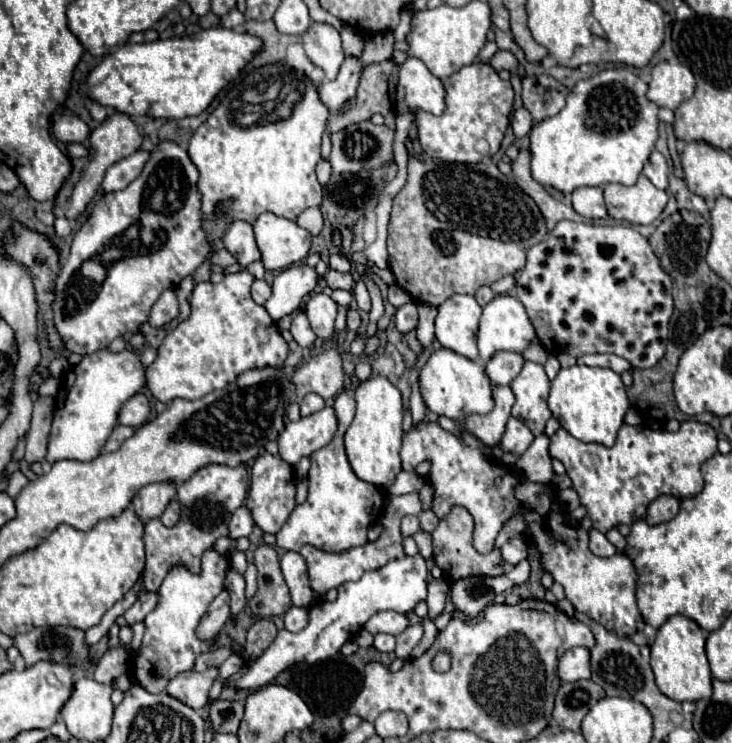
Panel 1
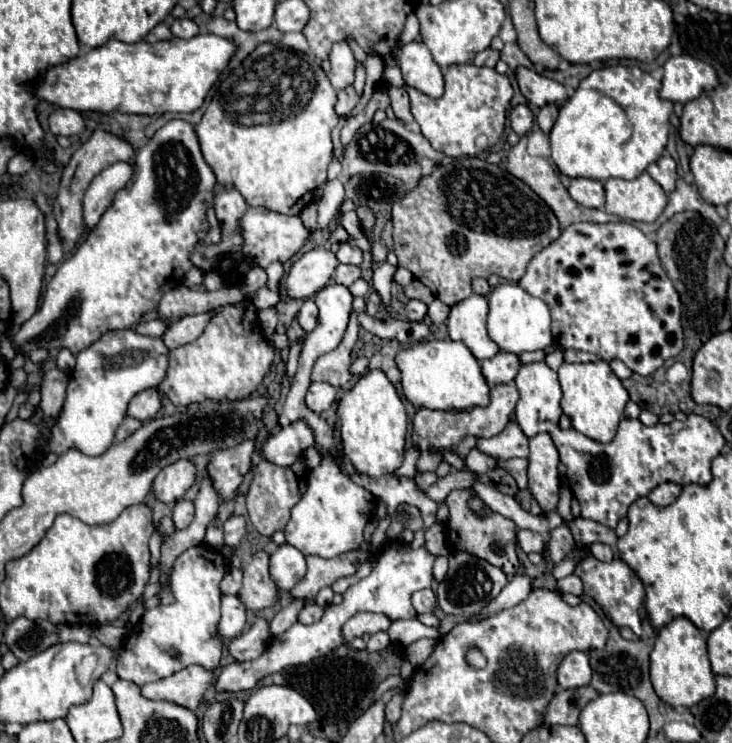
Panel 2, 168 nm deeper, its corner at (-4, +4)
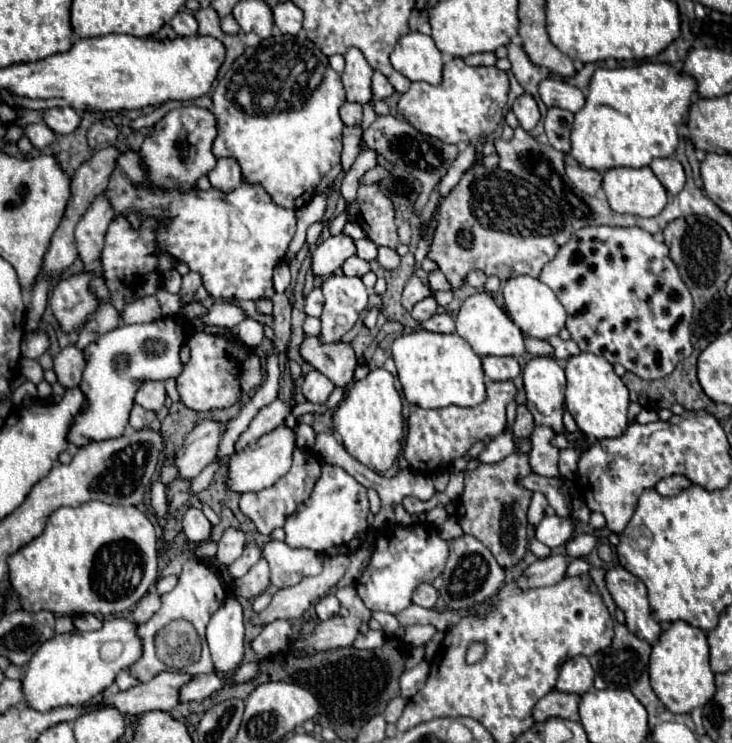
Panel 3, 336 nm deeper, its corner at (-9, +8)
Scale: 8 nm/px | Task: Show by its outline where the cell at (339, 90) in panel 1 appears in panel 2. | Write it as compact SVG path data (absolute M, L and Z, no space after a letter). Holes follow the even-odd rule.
M349 85L349 87L341 89L341 91L337 91L335 111L337 111L339 117L345 117L345 115L349 115L349 113L355 109L357 103L359 103L359 95L355 93L355 87Z

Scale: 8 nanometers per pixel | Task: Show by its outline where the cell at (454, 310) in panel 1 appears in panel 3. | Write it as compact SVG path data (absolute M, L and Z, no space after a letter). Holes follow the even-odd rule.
M476 293L470 295L464 305L460 307L460 313L456 317L456 331L460 337L464 337L476 355L510 355L520 357L526 353L524 349L524 337L522 331L510 321L510 317L496 305L496 301L488 293Z

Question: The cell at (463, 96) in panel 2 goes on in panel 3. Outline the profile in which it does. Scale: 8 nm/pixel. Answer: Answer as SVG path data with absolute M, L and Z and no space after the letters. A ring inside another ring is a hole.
M452 59L444 65L442 83L430 85L416 81L400 97L398 113L424 135L436 137L444 143L476 143L480 135L490 135L502 119L506 105L508 77L496 67L470 67L462 59ZM492 105L496 105L492 113Z

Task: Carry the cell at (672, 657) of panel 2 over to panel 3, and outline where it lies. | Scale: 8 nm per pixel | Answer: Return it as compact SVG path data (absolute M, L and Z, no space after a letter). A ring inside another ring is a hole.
M674 621L664 627L662 639L652 647L650 663L650 685L664 707L672 713L690 713L696 707L704 707L714 697L714 673L708 663L708 641L706 633L684 621Z

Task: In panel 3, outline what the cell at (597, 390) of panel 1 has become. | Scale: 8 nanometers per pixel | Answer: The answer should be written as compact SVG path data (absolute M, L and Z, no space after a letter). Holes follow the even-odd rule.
M580 353L570 357L566 363L566 381L566 409L588 439L612 439L626 431L628 389L606 359L594 353Z

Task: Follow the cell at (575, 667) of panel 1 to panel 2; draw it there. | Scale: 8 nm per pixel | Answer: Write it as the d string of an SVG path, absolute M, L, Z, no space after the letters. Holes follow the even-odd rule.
M571 651L559 665L557 671L559 687L581 687L589 685L591 681L591 667L589 667L589 655L585 651Z

